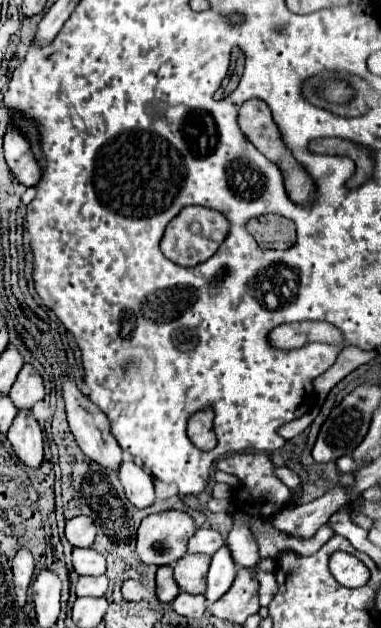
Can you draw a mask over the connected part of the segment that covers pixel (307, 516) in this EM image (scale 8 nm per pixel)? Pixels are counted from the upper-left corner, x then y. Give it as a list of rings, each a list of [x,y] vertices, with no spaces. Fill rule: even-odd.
[[[337,486],[309,504],[297,504],[279,510],[275,516],[269,518],[269,522],[287,536],[307,540],[315,536],[315,532],[329,520],[329,516],[347,502],[349,502],[349,492]]]

